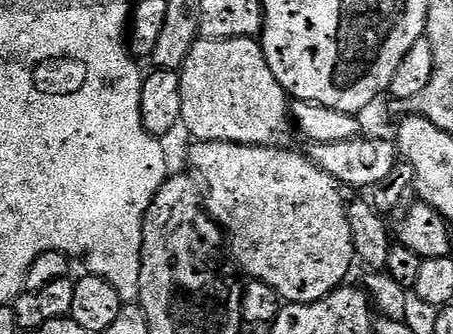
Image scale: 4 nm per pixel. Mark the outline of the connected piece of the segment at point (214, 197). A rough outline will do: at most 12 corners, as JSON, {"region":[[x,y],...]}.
{"region":[[287,147],[188,160],[245,277],[318,302],[357,259],[345,193]]}

